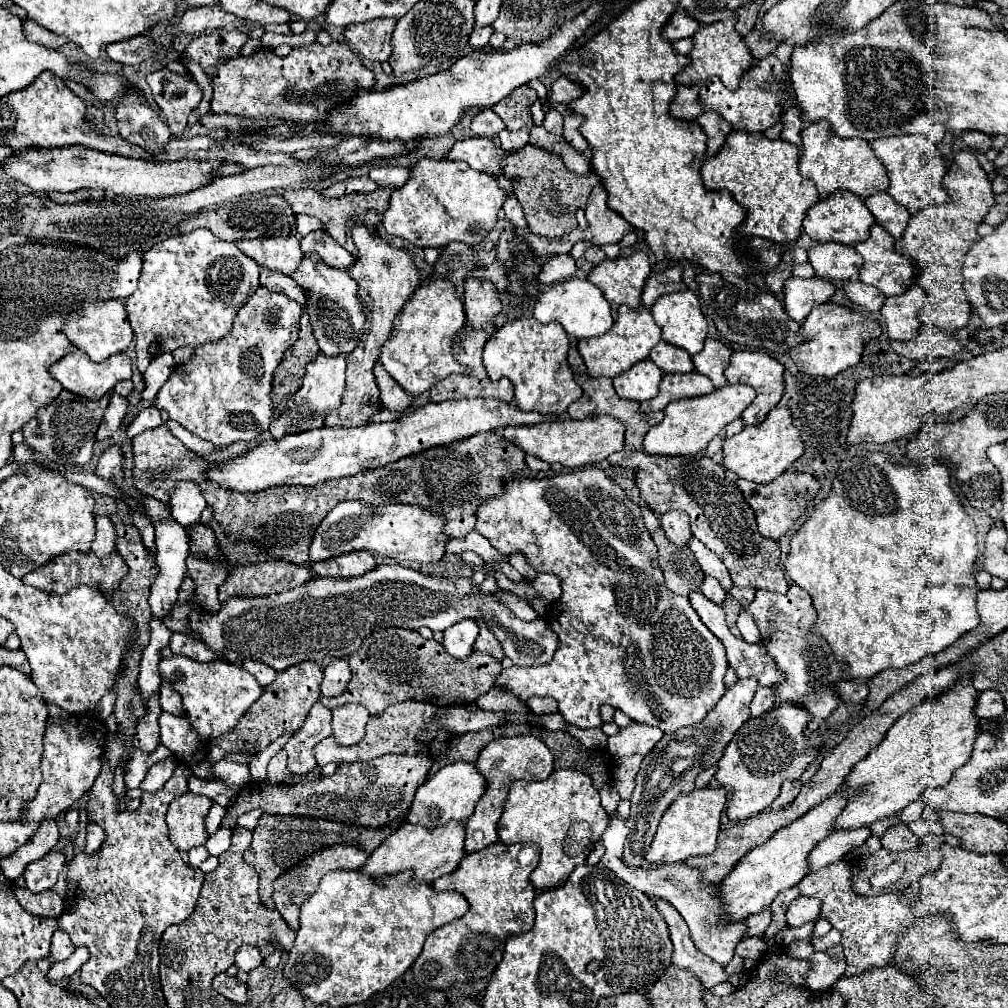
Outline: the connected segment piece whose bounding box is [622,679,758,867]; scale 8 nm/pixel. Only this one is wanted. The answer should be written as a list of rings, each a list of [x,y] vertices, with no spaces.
[[[756,679],[738,681],[730,687],[724,697],[716,703],[716,707],[706,715],[706,719],[694,727],[684,727],[672,735],[664,735],[656,747],[644,757],[640,771],[636,775],[636,789],[632,793],[632,815],[626,819],[626,827],[630,829],[622,861],[630,867],[640,867],[644,855],[652,843],[656,827],[660,823],[662,813],[670,807],[670,803],[694,791],[694,779],[702,769],[716,765],[724,753],[728,741],[732,741],[734,733],[742,727],[742,723],[750,717],[750,701],[758,689]]]

